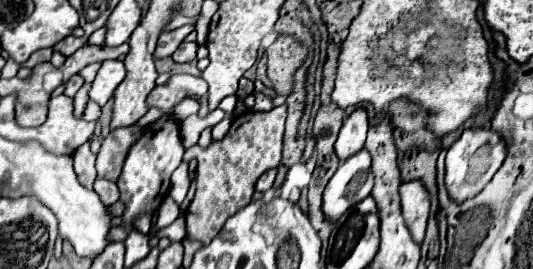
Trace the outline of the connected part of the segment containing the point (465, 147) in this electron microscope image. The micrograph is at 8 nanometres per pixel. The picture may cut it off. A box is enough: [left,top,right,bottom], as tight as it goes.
[444,128,506,204]

